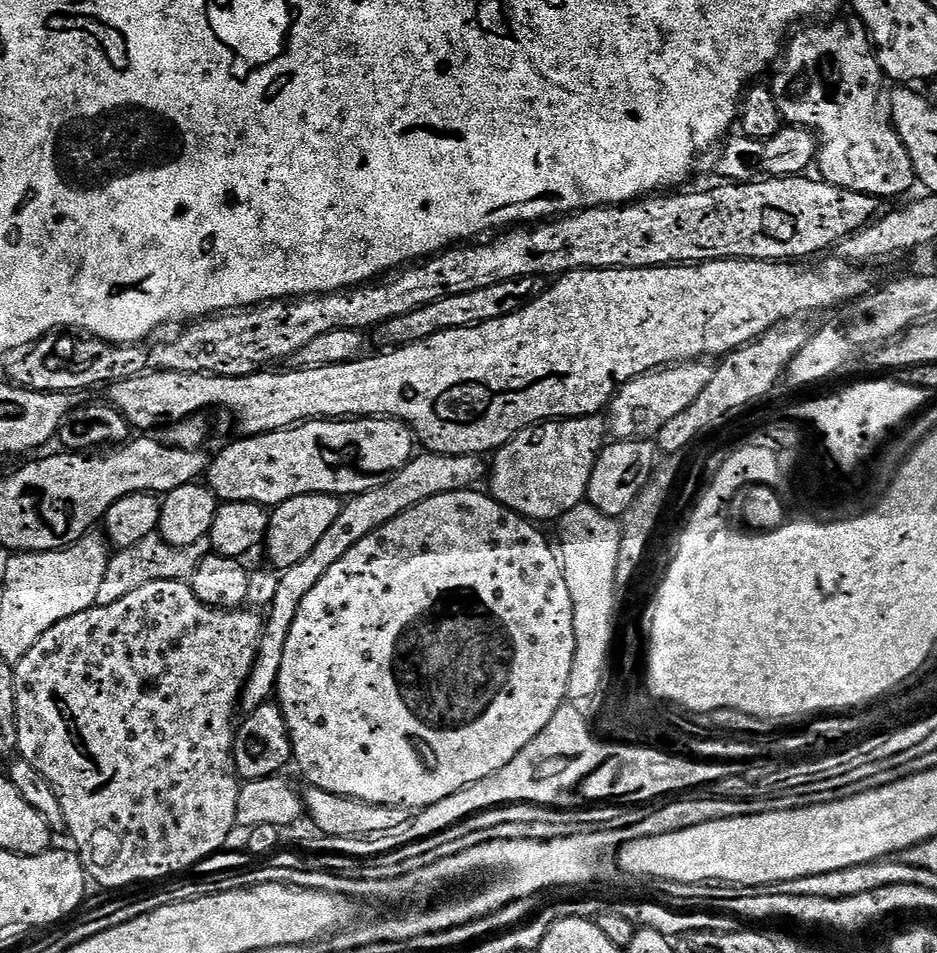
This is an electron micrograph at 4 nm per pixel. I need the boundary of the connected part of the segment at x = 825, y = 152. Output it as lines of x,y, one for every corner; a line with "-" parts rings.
832,18
827,22
801,27
801,32
787,41
782,52
782,63
779,65
780,73
770,85
772,97
785,125
807,128
816,133
818,169
820,168
819,175
824,181
839,188
854,190
858,194
881,198
904,196
912,187
917,187
916,167
902,138
893,128
885,105
884,108
880,105
886,77
876,57
872,37
859,18
840,19

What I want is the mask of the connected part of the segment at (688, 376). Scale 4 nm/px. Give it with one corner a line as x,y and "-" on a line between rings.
680,362
675,366
647,372
644,376
634,378
620,387
615,400
610,405
610,432
616,440
646,440
659,437
662,426
670,422
677,414
682,414
706,386
714,371
708,362

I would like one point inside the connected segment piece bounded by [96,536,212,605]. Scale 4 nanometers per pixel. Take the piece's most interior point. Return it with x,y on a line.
130,568

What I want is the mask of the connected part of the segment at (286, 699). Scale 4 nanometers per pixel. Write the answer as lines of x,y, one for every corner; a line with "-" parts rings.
465,490
462,492
443,492
437,496
431,496
429,500
423,500
415,504
410,510
398,514
386,526
371,532
358,546
351,548
344,557
322,576
322,582
306,594
306,598
300,603
298,614
290,626
290,634
286,638
286,650
282,658
280,673
276,679
275,695
278,703
284,711
284,717
288,723
288,733
292,739
292,758
295,767
300,767
302,775
308,779
307,783
313,788
321,788
330,794
338,794
346,798
358,798
362,802
374,802
378,806
398,806
409,810
421,810
434,806
436,802
442,802
442,798
450,798
455,792
469,788
472,784
480,784
488,776
493,776
498,770
502,770
523,748
527,748
531,740
535,738
554,718
554,714
569,699
568,687
574,670
574,658
576,657
576,630
574,628
574,602
570,594
570,586
566,584
566,574
563,563
557,549
548,545
548,540
539,532
537,525
526,516
519,516
514,510
494,499
487,491

